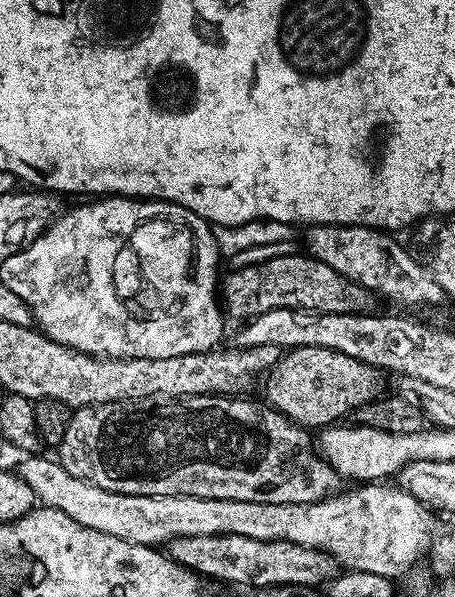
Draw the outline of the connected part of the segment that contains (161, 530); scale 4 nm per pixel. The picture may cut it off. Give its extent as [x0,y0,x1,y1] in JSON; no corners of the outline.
[17,455,435,579]

